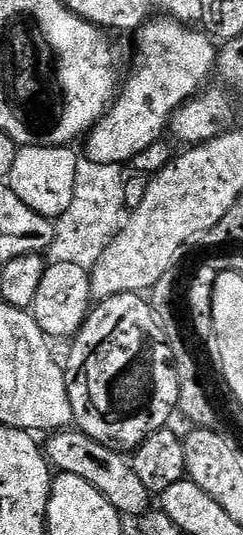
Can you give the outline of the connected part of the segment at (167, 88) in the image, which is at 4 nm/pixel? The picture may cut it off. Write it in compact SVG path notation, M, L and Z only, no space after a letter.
M174 17L154 19L144 23L134 36L134 39L136 38L135 60L131 63L131 72L128 73L124 83L122 80L111 106L85 136L85 142L87 142L86 158L90 162L105 165L108 169L114 168L116 165L123 165L119 163L129 162L134 155L139 155L146 147L153 146L155 138L162 131L164 134L175 110L208 82L208 80L206 81L207 74L210 71L212 74L217 63L216 44L206 34L200 33L198 30L196 30L197 32L190 31L190 26L184 25Z

